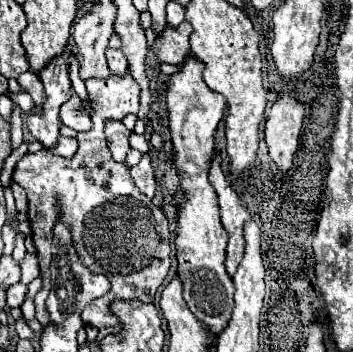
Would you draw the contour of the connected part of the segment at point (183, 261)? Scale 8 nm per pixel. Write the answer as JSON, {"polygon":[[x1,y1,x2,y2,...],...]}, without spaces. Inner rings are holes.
{"polygon":[[190,57,184,61,180,71,170,77,168,83,168,111,170,111,170,133,174,143,174,163,180,177,180,189,184,193,178,211,176,227,176,259,178,277,184,285,184,301,190,311,208,325,212,335,218,335,228,323,234,307,234,283,224,267,226,257,226,231,220,223,218,197,208,181,210,163,214,159,214,133,224,115,226,103,222,95,208,89,202,79,204,65]]}

